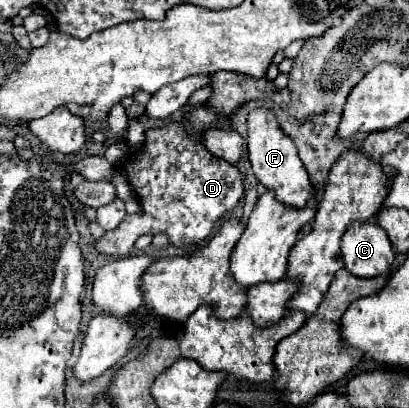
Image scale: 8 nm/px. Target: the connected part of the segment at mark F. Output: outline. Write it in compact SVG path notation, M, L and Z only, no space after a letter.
M260 106L248 114L248 136L246 136L246 150L250 166L256 174L256 178L270 190L276 192L276 200L288 206L302 208L308 204L308 200L314 196L314 188L310 184L308 172L302 166L302 160L298 158L298 150L294 142L282 132L274 112L266 106Z

